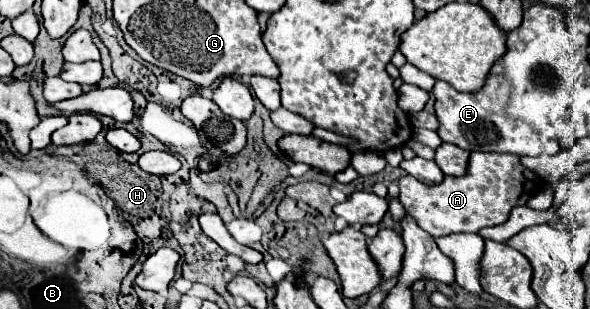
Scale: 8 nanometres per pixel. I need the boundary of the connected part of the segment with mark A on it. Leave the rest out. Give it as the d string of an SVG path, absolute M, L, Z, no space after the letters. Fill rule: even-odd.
M472 152L466 176L445 176L440 184L424 184L412 176L404 176L398 180L398 198L406 212L416 218L418 226L434 238L454 232L478 232L484 226L504 224L510 218L510 210L518 206L524 192L524 170L516 154Z

